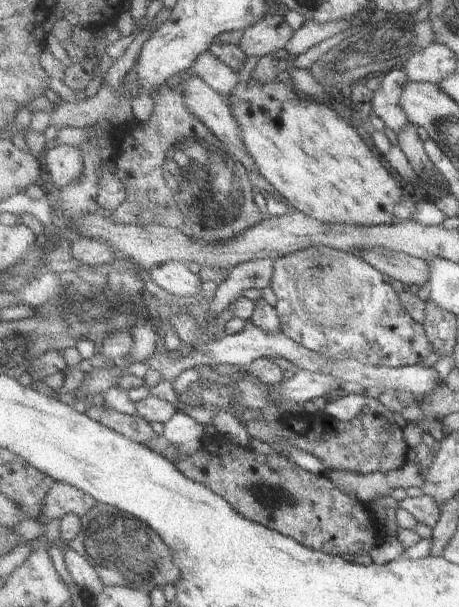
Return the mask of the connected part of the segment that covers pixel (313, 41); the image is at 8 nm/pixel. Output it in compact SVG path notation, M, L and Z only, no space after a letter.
M343 19L333 23L307 21L302 29L298 29L294 38L288 43L286 50L293 59L302 56L305 48L318 46L328 38L334 38L354 25L355 20Z

